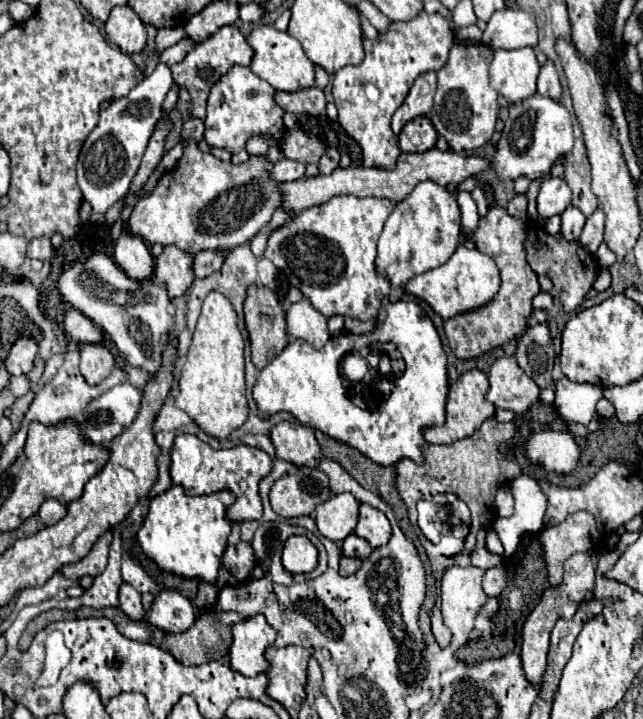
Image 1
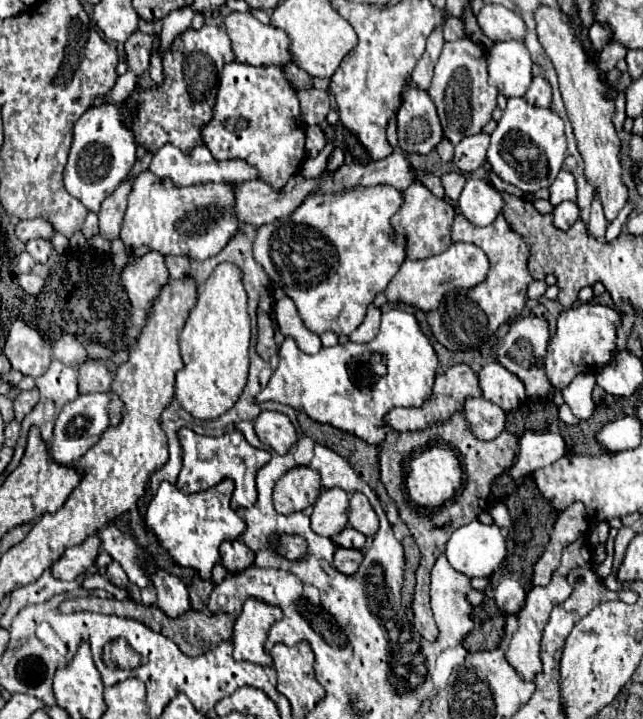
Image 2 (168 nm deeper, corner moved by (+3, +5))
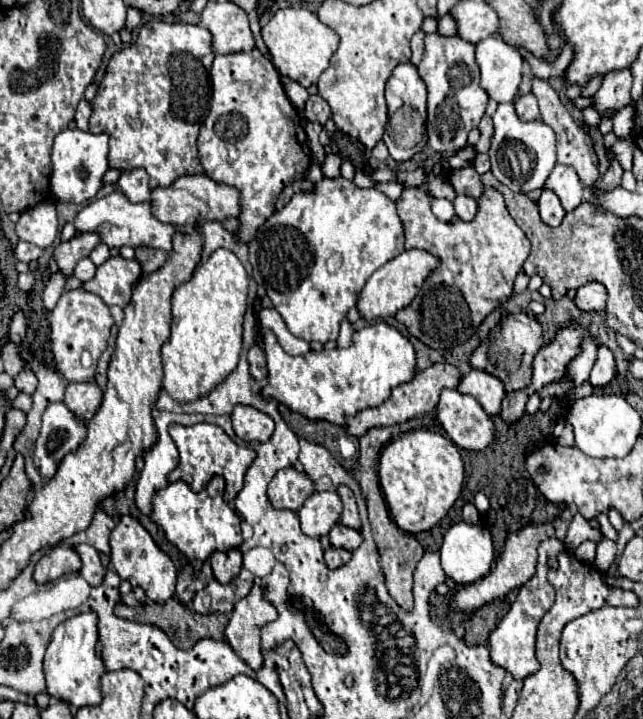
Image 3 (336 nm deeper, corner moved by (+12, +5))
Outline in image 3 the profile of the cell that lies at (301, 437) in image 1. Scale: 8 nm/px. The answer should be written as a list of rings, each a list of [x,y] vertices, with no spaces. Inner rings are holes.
[[[236,404],[230,420],[236,436],[244,442],[264,442],[272,436],[272,430],[274,430],[272,418],[268,418],[268,414],[252,406]]]

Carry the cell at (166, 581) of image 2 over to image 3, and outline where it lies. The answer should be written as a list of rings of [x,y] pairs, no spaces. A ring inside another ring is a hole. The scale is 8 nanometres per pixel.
[[[132,516],[120,518],[120,522],[116,524],[116,528],[110,534],[110,548],[112,548],[110,560],[114,564],[116,574],[122,580],[128,580],[132,586],[140,586],[144,590],[144,594],[158,604],[164,604],[168,598],[174,596],[176,566],[170,560],[170,556],[156,546],[150,532],[136,518],[132,518]]]

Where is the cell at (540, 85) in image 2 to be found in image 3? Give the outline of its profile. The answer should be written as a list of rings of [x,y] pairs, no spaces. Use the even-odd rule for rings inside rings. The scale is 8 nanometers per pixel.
[[[526,94],[526,96],[516,98],[514,106],[516,106],[516,114],[518,114],[518,118],[520,118],[522,122],[530,122],[530,120],[536,120],[536,118],[540,116],[540,112],[538,112],[538,102],[536,102],[534,94]]]

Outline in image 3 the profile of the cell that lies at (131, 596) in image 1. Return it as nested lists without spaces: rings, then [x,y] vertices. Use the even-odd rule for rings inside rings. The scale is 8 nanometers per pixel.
[[[76,544],[74,550],[76,550],[76,554],[78,554],[80,560],[82,560],[80,574],[86,578],[86,582],[88,582],[90,586],[98,586],[98,584],[104,580],[106,568],[100,564],[100,558],[98,558],[96,548],[92,548],[92,546],[88,546],[88,544]]]

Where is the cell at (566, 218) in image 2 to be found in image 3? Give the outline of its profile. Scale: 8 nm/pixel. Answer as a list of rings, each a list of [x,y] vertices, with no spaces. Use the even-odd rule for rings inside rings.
[[[542,188],[542,196],[538,200],[538,208],[540,208],[540,216],[542,220],[548,224],[548,226],[558,226],[562,222],[562,218],[566,216],[558,196],[548,190],[548,188]]]

